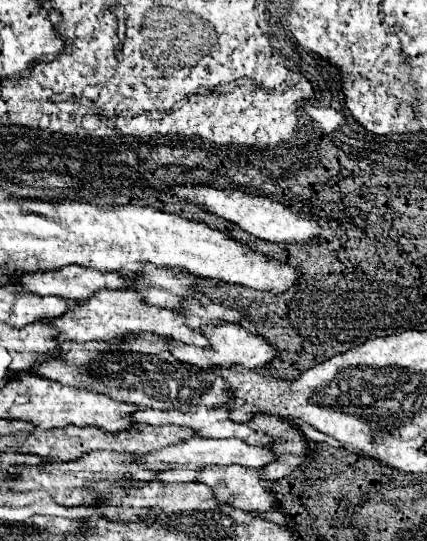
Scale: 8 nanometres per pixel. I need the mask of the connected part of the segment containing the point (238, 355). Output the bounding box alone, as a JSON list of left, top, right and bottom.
[169,325,279,371]

